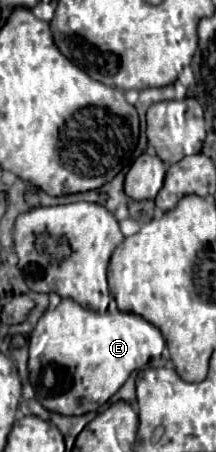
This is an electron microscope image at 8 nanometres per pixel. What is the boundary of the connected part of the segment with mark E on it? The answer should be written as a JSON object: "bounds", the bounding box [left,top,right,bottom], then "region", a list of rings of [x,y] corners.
{"bounds":[27,295,165,416],"region":[[[111,295],[105,312],[81,308],[71,298],[61,300],[55,310],[47,310],[39,318],[28,338],[27,347],[29,380],[37,402],[49,412],[71,416],[87,410],[99,410],[99,406],[103,406],[119,390],[119,384],[125,382],[133,370],[141,370],[147,364],[161,367],[165,340],[159,328],[151,322],[137,314],[121,312]]]}

